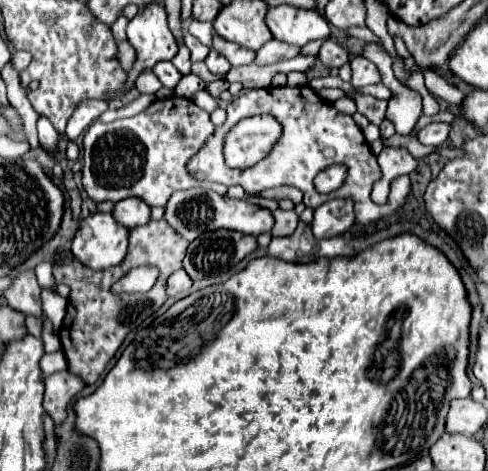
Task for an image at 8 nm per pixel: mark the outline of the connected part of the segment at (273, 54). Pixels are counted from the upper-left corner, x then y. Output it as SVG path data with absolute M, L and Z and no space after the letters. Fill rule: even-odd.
M271 40L267 42L263 48L257 50L257 56L255 56L255 64L259 66L265 66L265 64L275 64L279 62L281 58L295 58L299 54L299 46L283 46L279 40Z

